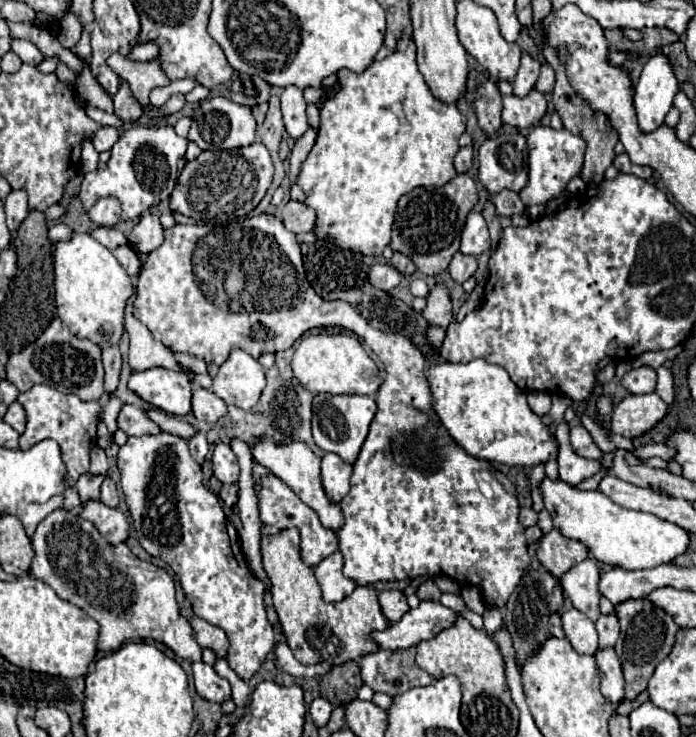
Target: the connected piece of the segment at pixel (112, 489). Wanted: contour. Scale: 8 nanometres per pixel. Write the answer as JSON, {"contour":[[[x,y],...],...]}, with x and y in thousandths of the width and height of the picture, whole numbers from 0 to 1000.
{"contour":[[[152,647],[149,655],[147,655],[147,674],[144,674],[144,680],[149,685],[155,685],[155,688],[170,688],[171,685],[172,674],[170,664],[167,655],[158,647]]]}

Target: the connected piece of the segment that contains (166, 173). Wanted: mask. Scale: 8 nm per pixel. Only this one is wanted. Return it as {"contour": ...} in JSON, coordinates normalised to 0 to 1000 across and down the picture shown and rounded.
{"contour":[[[187,170],[178,175],[172,189],[158,202],[158,216],[152,229],[138,229],[121,237],[115,259],[109,270],[118,275],[124,286],[144,270],[144,267],[167,267],[175,281],[175,300],[187,300],[201,294],[210,284],[227,278],[233,270],[241,270],[256,235],[264,224],[270,189],[256,186],[247,170]]]}

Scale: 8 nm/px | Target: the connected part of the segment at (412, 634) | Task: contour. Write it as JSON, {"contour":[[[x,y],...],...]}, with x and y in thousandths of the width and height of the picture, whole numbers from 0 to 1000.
{"contour":[[[603,815],[603,824],[589,826],[572,845],[563,845],[552,856],[540,856],[534,864],[546,881],[586,881],[609,867],[629,862],[655,845],[658,832],[638,824],[632,815]]]}

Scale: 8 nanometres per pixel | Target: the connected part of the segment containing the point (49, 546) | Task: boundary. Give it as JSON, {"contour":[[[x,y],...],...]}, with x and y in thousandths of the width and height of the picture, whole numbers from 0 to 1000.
{"contour":[[[78,691],[63,707],[55,710],[52,723],[46,729],[46,742],[49,742],[46,783],[72,794],[89,813],[115,824],[144,848],[141,872],[138,872],[144,883],[161,886],[164,881],[170,881],[184,870],[221,867],[244,878],[259,894],[261,889],[287,889],[287,875],[279,870],[279,862],[273,859],[273,845],[256,829],[247,783],[236,772],[198,758],[181,742],[181,737],[158,739],[129,707],[95,691]]]}

